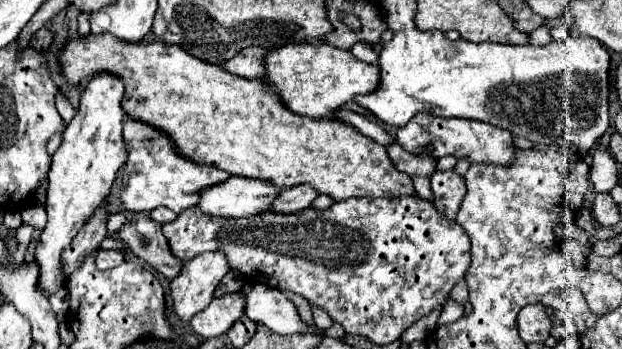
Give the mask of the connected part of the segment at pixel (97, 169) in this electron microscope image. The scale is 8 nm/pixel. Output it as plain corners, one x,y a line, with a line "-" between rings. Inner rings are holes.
97,74
89,80
85,94
81,96
81,106
71,124
63,132
63,144
53,156
49,170
49,188
47,188
47,224
39,236
35,248
35,264
39,266
39,288
51,298
59,288
63,288
61,272
61,254
75,238
77,230
93,214
93,210
107,198
117,170
127,160
127,148
123,142
123,118
121,108
123,82
111,74

